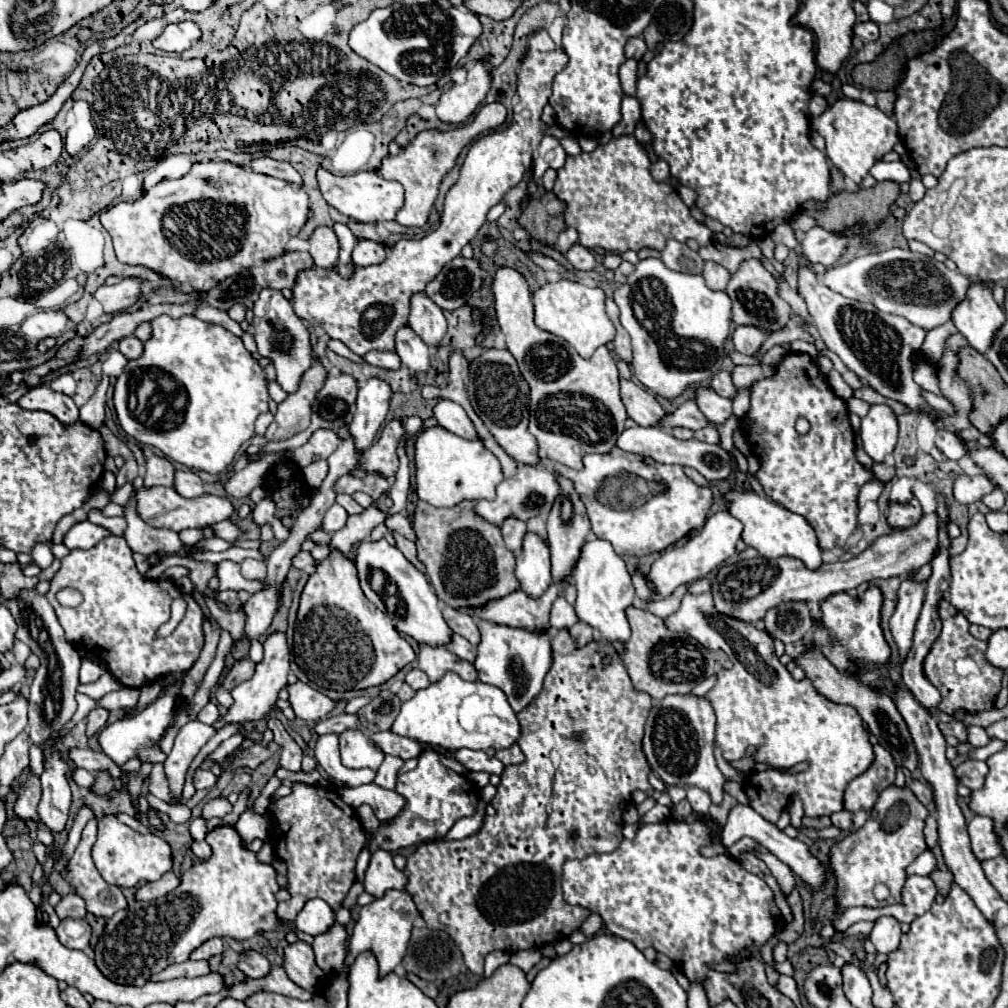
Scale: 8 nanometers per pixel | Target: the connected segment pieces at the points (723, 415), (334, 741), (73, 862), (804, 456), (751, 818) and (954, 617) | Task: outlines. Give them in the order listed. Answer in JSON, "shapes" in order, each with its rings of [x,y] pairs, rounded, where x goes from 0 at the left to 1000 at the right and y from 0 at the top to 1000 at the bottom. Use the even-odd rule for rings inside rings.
{"shapes":[[[[697,382],[689,386],[689,400],[695,406],[695,410],[711,422],[717,420],[723,412],[727,412],[727,398],[711,392],[707,386],[697,384]]],[[[322,727],[316,729],[313,739],[313,753],[314,757],[324,765],[324,769],[344,781],[356,781],[362,777],[368,777],[372,773],[372,765],[350,765],[340,761],[336,751],[336,727]]],[[[90,813],[80,828],[80,834],[68,852],[63,868],[74,880],[74,884],[84,892],[86,904],[94,910],[110,910],[118,902],[126,900],[126,894],[118,880],[104,876],[90,852],[90,840],[96,828],[96,814]]],[[[779,350],[769,362],[769,370],[761,376],[753,376],[745,382],[745,404],[735,416],[737,432],[745,443],[745,447],[753,453],[755,463],[749,469],[761,493],[781,503],[787,509],[797,511],[803,521],[809,525],[813,543],[820,545],[836,545],[840,535],[850,527],[850,491],[852,485],[866,477],[868,471],[864,465],[856,463],[848,453],[848,436],[842,420],[840,400],[828,392],[824,386],[820,372],[813,366],[811,358],[799,350]],[[799,414],[805,420],[801,432],[793,432],[789,428],[789,418]]],[[[731,797],[731,799],[723,805],[723,813],[721,813],[719,820],[715,822],[713,832],[715,832],[715,836],[717,836],[719,840],[725,840],[729,834],[733,834],[733,832],[739,830],[739,828],[751,832],[757,840],[761,840],[763,846],[767,846],[767,848],[773,850],[779,858],[783,858],[785,864],[787,864],[791,870],[795,870],[795,874],[801,876],[807,884],[813,884],[813,882],[818,880],[818,876],[820,876],[820,862],[818,862],[816,856],[805,846],[805,842],[803,842],[797,834],[781,830],[781,828],[779,828],[777,824],[773,824],[767,816],[763,816],[761,813],[757,813],[747,801],[737,799],[737,797]]],[[[939,594],[934,596],[932,600],[932,612],[936,618],[936,626],[930,632],[930,636],[926,638],[922,650],[918,652],[916,658],[916,666],[920,670],[920,674],[932,684],[934,688],[934,695],[932,695],[932,705],[945,709],[947,705],[959,705],[959,707],[971,707],[971,705],[981,705],[987,699],[989,688],[993,684],[993,672],[995,672],[995,664],[985,662],[979,654],[977,654],[977,644],[979,644],[979,636],[967,634],[961,628],[961,616],[957,614],[957,610],[953,610]],[[961,650],[963,654],[967,654],[967,658],[971,660],[971,670],[959,670],[953,672],[947,668],[947,656],[951,652]]]]}

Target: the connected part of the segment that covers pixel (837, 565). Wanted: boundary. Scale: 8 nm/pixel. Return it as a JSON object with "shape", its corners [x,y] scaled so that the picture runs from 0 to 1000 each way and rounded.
{"shape":[[[930,511],[914,513],[906,523],[872,533],[860,547],[846,553],[844,557],[814,559],[813,564],[801,564],[795,555],[789,553],[747,553],[729,559],[719,559],[713,563],[707,578],[705,590],[709,604],[727,614],[749,618],[759,612],[759,608],[773,598],[781,596],[814,596],[830,586],[842,586],[854,578],[880,572],[900,572],[912,566],[914,561],[922,559],[930,547]]]}

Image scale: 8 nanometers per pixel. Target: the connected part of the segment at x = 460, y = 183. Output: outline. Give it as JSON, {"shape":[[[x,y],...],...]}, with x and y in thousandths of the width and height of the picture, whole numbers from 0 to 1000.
{"shape":[[[535,27],[523,35],[523,51],[517,57],[513,68],[513,98],[509,102],[509,120],[501,128],[477,134],[463,150],[457,164],[453,182],[443,189],[438,221],[432,229],[420,237],[396,237],[384,247],[382,259],[366,265],[350,265],[348,277],[340,277],[334,265],[305,265],[297,269],[289,303],[297,316],[316,322],[330,336],[340,338],[350,350],[362,352],[364,348],[384,346],[390,348],[390,332],[394,324],[404,322],[406,295],[422,287],[434,269],[445,257],[453,255],[457,247],[473,233],[483,219],[483,209],[495,201],[501,191],[511,186],[521,170],[529,162],[529,150],[537,142],[537,112],[547,96],[547,82],[564,63],[559,47],[553,47],[543,33],[543,27]]]}

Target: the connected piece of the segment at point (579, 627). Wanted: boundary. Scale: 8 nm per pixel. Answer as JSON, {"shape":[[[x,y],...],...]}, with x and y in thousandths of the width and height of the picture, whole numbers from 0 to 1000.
{"shape":[[[572,616],[572,618],[566,622],[566,630],[572,634],[572,640],[574,640],[574,642],[578,642],[582,636],[586,636],[586,634],[588,634],[590,624],[588,624],[588,622],[584,622],[582,618]]]}

